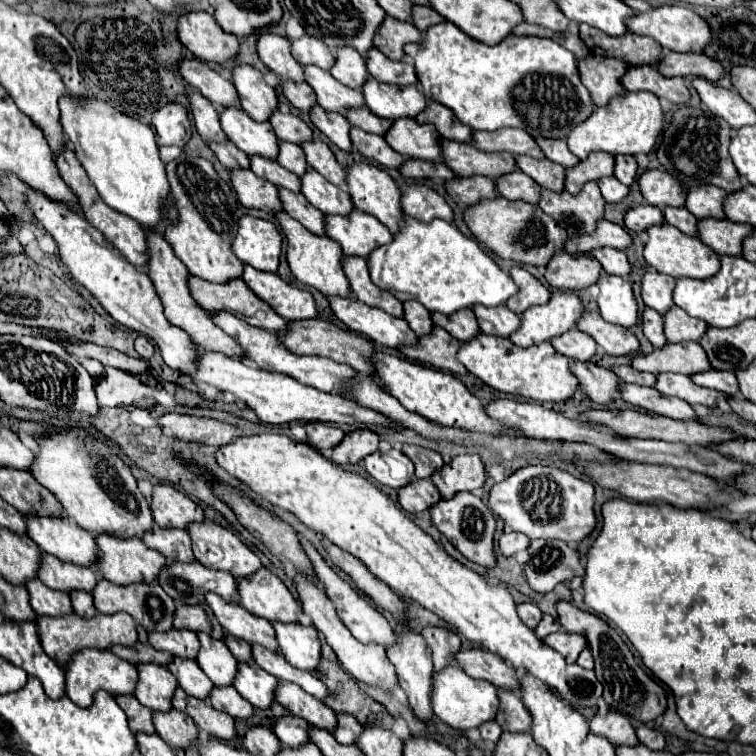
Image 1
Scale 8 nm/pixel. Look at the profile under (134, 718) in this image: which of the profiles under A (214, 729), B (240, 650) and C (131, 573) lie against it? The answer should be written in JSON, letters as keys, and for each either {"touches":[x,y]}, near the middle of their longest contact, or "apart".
{"A":"apart","B":"apart","C":"apart"}

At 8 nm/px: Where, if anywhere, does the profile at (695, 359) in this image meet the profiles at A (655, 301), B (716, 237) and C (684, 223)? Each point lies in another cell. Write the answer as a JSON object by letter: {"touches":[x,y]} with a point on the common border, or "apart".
{"A":"apart","B":"apart","C":"apart"}

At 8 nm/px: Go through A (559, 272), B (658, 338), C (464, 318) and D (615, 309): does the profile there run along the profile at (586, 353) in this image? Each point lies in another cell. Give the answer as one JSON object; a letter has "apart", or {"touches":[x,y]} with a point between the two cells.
{"A":"apart","B":"apart","C":"apart","D":"apart"}

